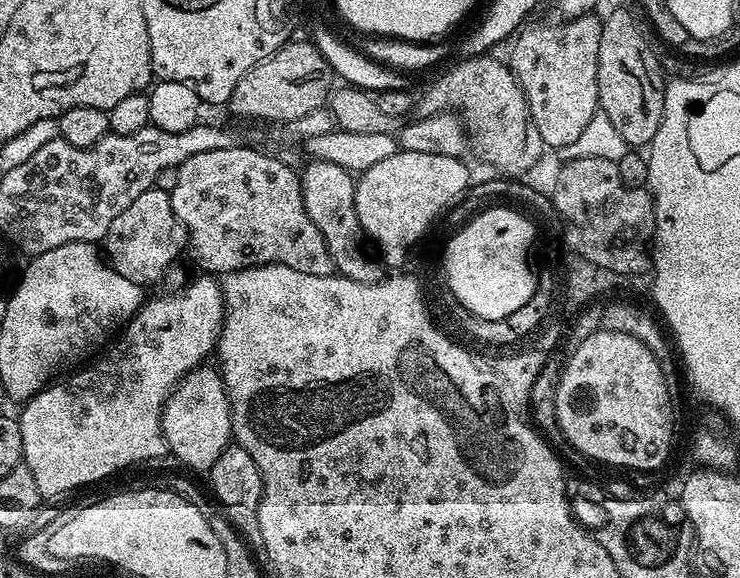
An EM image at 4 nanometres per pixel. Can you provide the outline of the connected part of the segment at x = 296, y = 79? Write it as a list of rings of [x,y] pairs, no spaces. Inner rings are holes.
[[[307,39],[295,40],[282,45],[273,56],[258,62],[258,66],[246,70],[246,74],[238,78],[238,86],[234,86],[234,94],[227,103],[234,115],[241,116],[244,120],[272,120],[273,125],[278,125],[286,120],[303,118],[305,114],[310,114],[310,110],[318,110],[329,103],[334,91],[334,73],[331,66],[326,62],[326,58],[322,58],[315,44]]]

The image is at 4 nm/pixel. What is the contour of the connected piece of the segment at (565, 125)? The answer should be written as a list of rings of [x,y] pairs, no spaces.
[[[587,14],[568,18],[560,23],[564,24],[529,23],[521,27],[511,41],[512,53],[506,56],[512,73],[516,75],[517,82],[526,94],[526,102],[530,106],[534,126],[538,126],[538,134],[542,134],[544,145],[553,150],[570,146],[570,142],[578,142],[582,130],[586,130],[590,118],[594,118],[594,114],[600,107],[598,102],[598,38],[600,37],[601,17],[599,15],[596,17],[596,14]]]

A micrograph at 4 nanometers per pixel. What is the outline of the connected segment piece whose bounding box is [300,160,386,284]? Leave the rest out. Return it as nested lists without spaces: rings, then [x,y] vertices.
[[[312,160],[308,164],[300,172],[303,204],[311,221],[323,235],[333,267],[339,275],[348,277],[351,281],[377,284],[385,277],[386,270],[367,242],[358,218],[353,175],[325,160]]]

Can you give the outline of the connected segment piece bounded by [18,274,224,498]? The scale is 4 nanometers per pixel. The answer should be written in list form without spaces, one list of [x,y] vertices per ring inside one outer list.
[[[211,275],[201,277],[173,296],[160,296],[157,300],[149,299],[141,304],[136,315],[123,325],[122,331],[115,337],[116,345],[105,356],[97,355],[91,362],[73,371],[69,380],[61,379],[49,384],[21,407],[24,409],[18,412],[18,419],[24,451],[22,464],[30,470],[30,474],[34,474],[34,483],[38,485],[41,497],[60,496],[71,488],[104,480],[131,464],[156,460],[166,452],[164,435],[160,432],[160,410],[181,378],[201,367],[207,361],[204,359],[213,355],[216,339],[220,337],[220,328],[224,324],[221,285],[217,281],[215,284]]]

